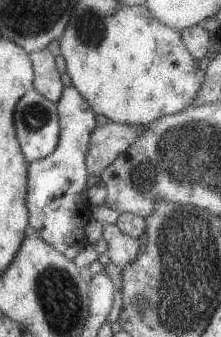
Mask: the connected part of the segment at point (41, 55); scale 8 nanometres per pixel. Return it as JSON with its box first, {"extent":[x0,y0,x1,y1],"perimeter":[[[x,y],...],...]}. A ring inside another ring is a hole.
{"extent":[29,48,65,104],"perimeter":[[[44,48],[30,52],[29,56],[35,75],[33,87],[56,104],[65,86],[60,80],[61,74],[58,72],[54,55],[50,49]]]}

